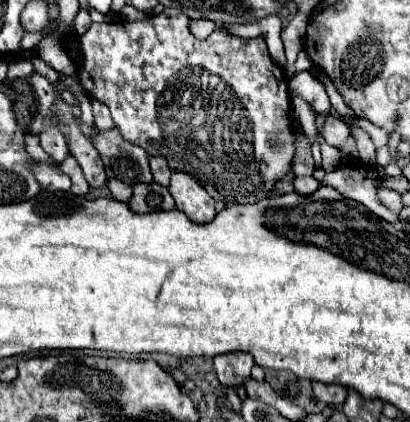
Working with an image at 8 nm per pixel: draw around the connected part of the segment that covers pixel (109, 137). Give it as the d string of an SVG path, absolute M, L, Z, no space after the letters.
M117 129L111 131L99 131L91 135L93 145L99 145L99 155L105 163L107 177L115 177L129 183L141 181L151 183L151 171L149 171L149 155L145 149L125 141Z

